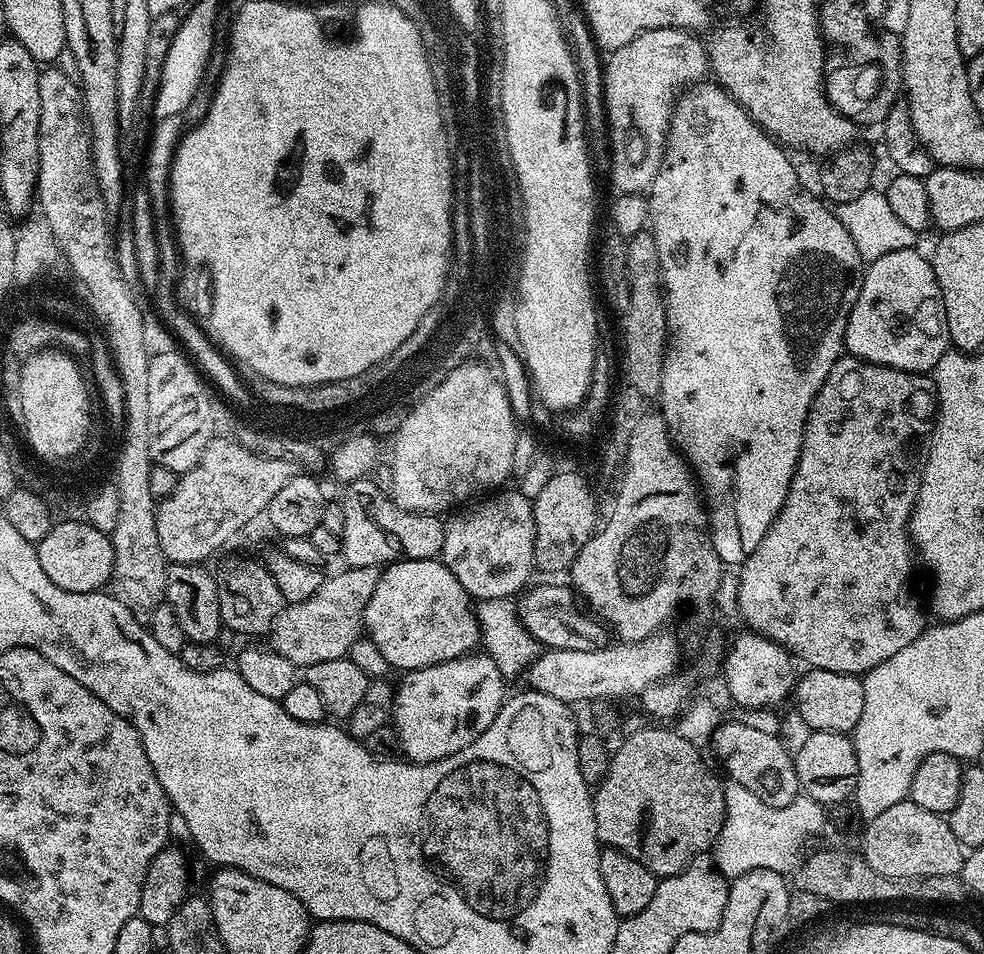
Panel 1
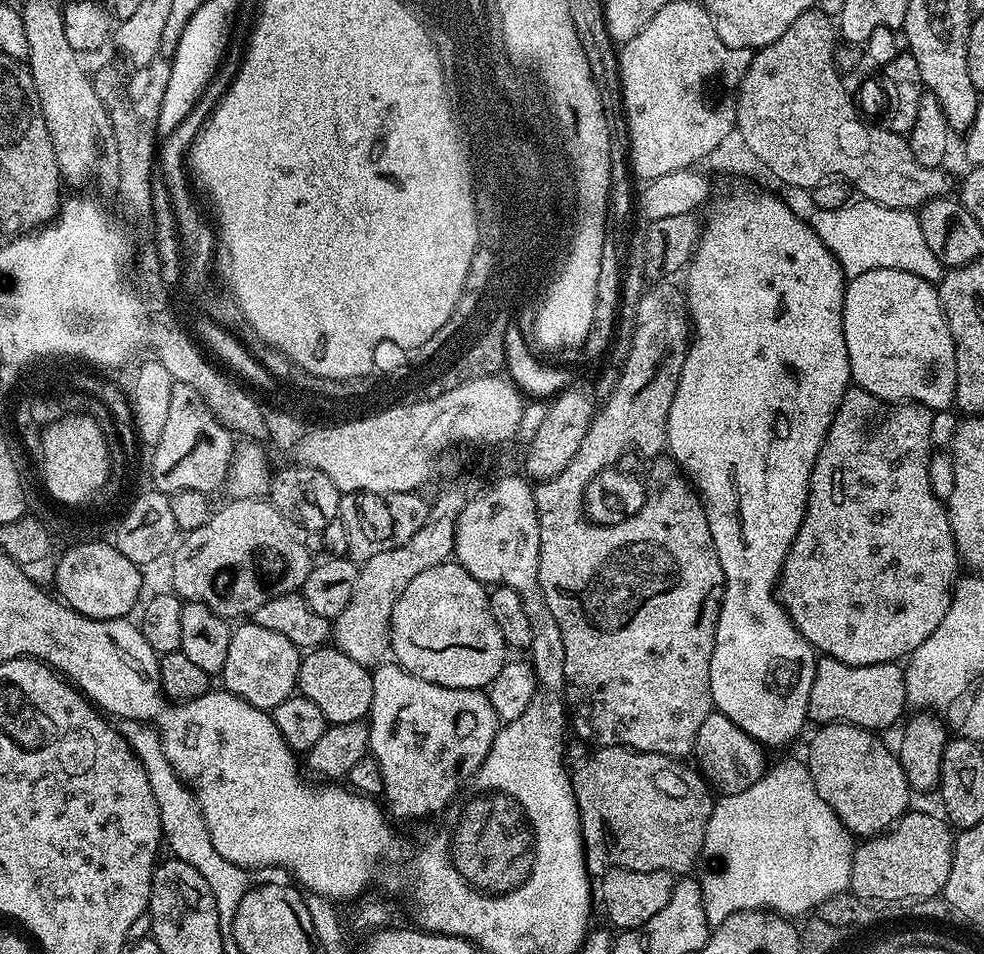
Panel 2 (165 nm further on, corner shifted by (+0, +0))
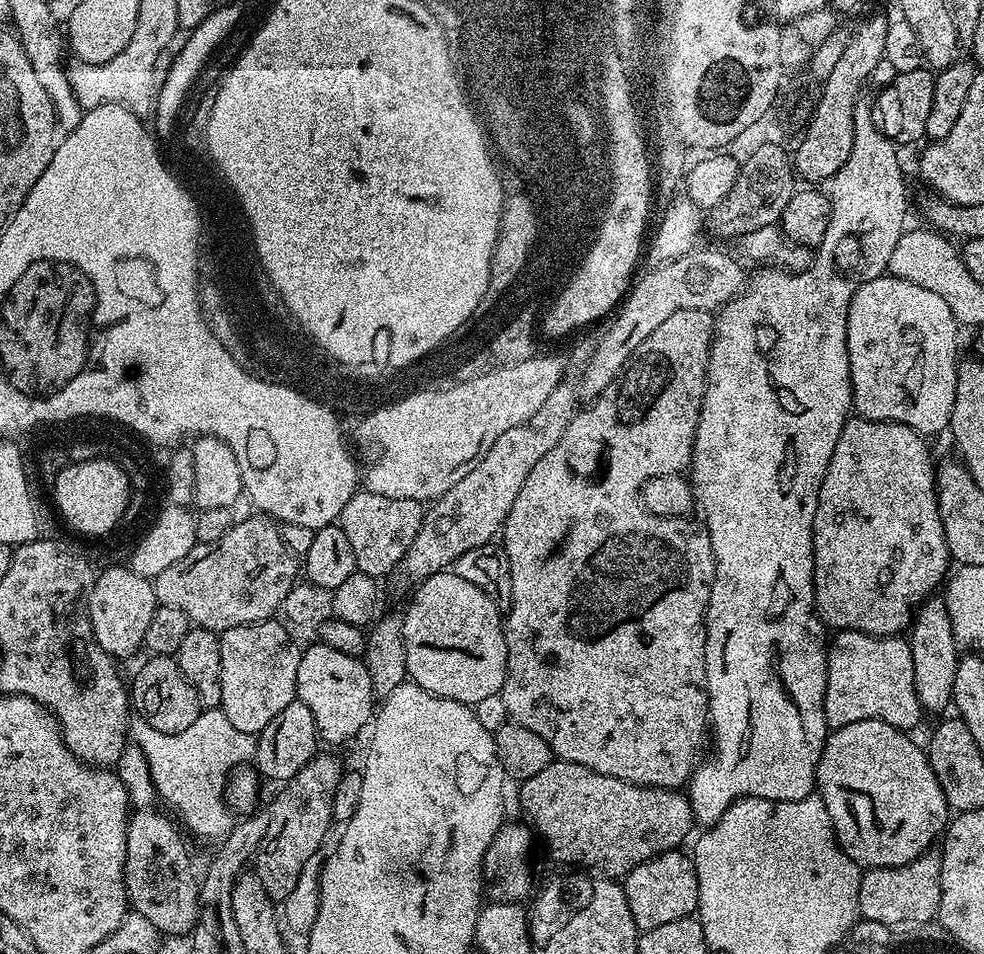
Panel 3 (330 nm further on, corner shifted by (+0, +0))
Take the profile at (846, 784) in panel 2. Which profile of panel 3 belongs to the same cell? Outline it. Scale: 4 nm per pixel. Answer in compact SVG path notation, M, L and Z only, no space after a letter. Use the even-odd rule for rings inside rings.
M863 720L862 722L850 722L850 726L842 726L829 731L828 738L824 741L822 758L816 767L815 791L822 798L822 802L826 802L826 810L830 814L832 825L836 831L836 841L840 843L844 853L854 863L860 865L861 869L893 868L894 866L904 866L906 862L914 862L914 858L918 858L935 845L932 844L935 840L937 843L938 837L948 826L950 809L946 802L946 794L942 794L942 786L938 786L938 778L934 778L934 770L928 761L928 753L921 745L919 748L908 736L911 735L907 731L890 726L881 720Z

